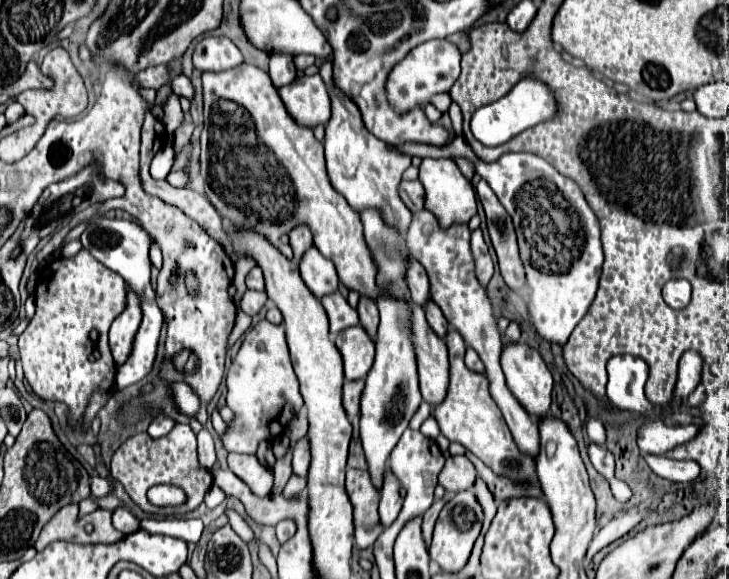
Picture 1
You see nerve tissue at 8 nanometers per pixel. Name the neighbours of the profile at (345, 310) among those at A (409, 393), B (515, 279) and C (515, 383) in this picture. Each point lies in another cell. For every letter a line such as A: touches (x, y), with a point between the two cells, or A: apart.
A: apart
B: apart
C: apart

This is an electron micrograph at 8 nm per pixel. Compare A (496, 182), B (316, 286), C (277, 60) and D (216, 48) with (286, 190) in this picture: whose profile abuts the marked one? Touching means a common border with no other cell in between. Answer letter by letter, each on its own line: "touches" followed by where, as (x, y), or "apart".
A: apart
B: touches (329, 259)
C: touches (272, 82)
D: touches (224, 70)

